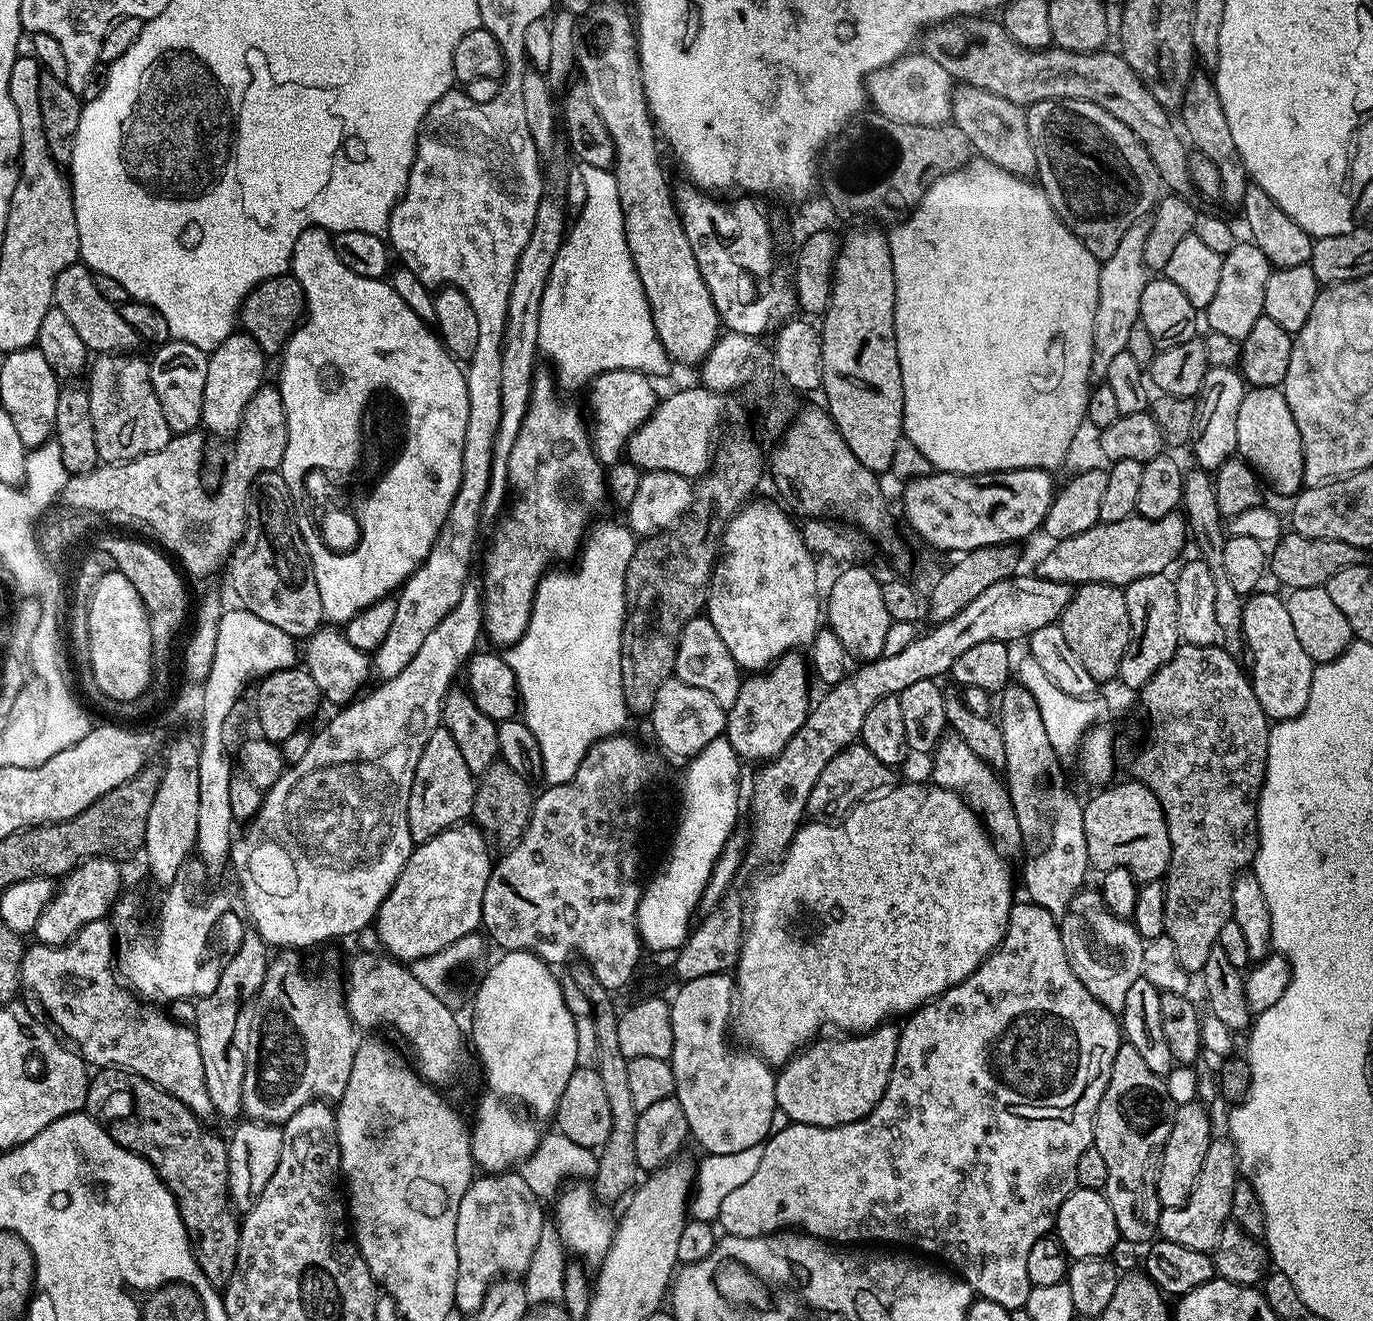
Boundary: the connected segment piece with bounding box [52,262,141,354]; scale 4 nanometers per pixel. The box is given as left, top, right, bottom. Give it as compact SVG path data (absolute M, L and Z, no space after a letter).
M82 262L66 266L66 270L58 274L54 282L52 303L58 310L62 310L62 314L66 314L66 319L74 325L78 338L82 338L83 344L91 353L107 354L114 351L126 354L141 343L140 335L134 326L126 323L126 318L122 318L119 307L106 302L106 298L98 294L98 286L94 286L94 273Z

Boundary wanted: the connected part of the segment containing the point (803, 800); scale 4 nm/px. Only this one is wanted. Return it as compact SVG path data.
M1017 574L1002 582L994 582L994 586L988 587L983 594L978 594L978 598L974 598L974 602L970 602L962 610L958 610L958 614L954 614L954 618L935 625L931 629L933 632L928 632L925 636L924 633L917 635L916 640L910 642L910 646L906 646L906 650L861 663L857 672L855 669L851 674L845 676L842 682L831 685L825 691L828 693L817 704L815 701L811 705L806 722L798 730L798 734L794 734L794 738L790 738L790 742L786 742L786 746L773 760L761 763L757 767L760 769L757 770L756 777L752 780L752 836L750 832L750 843L747 845L742 865L743 871L759 873L761 871L759 868L763 864L775 866L783 860L785 852L792 845L796 831L800 829L802 821L805 819L810 790L818 782L818 774L822 774L822 770L826 770L830 758L837 756L849 744L859 741L862 722L866 722L866 714L869 712L870 706L874 706L874 702L878 702L878 698L897 695L902 690L906 690L906 686L914 686L914 682L939 681L940 676L947 677L952 671L952 664L958 657L966 650L971 650L973 646L978 646L978 642L994 642L995 640L1013 642L1012 640L1020 639L1023 641L1032 636L1034 630L1042 630L1042 626L1057 623L1068 603L1072 601L1073 591L1073 585L1050 582L1035 574L1029 574L1029 576Z

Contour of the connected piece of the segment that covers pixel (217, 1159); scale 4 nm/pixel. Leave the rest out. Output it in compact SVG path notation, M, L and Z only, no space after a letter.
M113 1066L99 1069L89 1079L84 1108L87 1115L97 1120L108 1131L110 1138L118 1142L118 1146L152 1163L152 1169L176 1200L180 1217L186 1226L188 1241L192 1244L194 1258L197 1262L202 1262L200 1268L206 1268L206 1274L216 1274L218 1282L226 1281L226 1276L232 1276L230 1270L234 1270L236 1265L234 1250L238 1250L240 1245L240 1220L228 1196L228 1146L225 1137L215 1136L210 1129L204 1128L205 1121L195 1116L182 1102L178 1102L178 1098L127 1068Z

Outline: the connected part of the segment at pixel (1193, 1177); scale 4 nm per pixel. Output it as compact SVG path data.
M1195 1102L1176 1105L1174 1126L1170 1126L1170 1138L1166 1138L1164 1147L1160 1149L1160 1167L1156 1170L1158 1202L1161 1209L1181 1208L1190 1198L1194 1190L1194 1182L1198 1182L1198 1174L1202 1170L1206 1150L1210 1150L1210 1142L1214 1139L1212 1120L1201 1104Z

